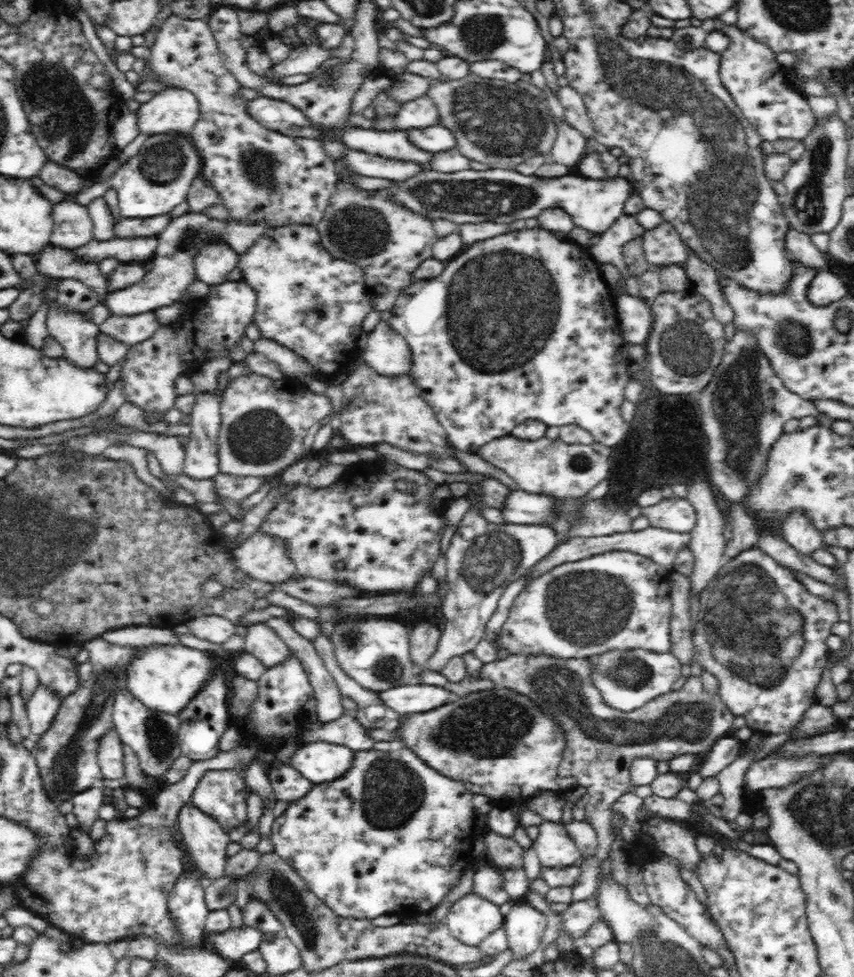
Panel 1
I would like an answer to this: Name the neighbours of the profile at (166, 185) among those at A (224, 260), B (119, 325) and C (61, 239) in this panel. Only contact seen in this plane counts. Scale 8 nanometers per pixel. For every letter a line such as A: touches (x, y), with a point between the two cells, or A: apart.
A: apart
B: apart
C: touches (70, 201)

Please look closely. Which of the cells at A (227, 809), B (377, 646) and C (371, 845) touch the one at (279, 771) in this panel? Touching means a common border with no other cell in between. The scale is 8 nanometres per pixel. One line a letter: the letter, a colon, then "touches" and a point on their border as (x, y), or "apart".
A: apart
B: apart
C: touches (302, 795)

